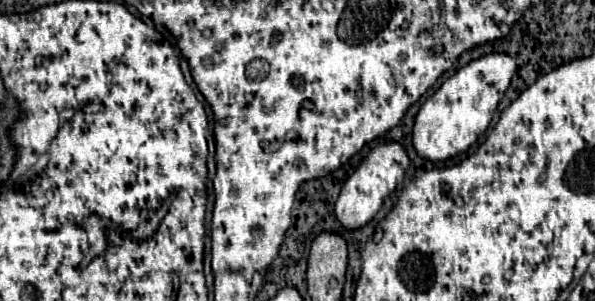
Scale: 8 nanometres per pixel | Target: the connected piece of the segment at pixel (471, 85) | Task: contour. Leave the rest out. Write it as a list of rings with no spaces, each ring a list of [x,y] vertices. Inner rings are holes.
[[[488,53],[480,59],[470,61],[448,81],[444,81],[440,89],[426,99],[414,119],[412,141],[418,155],[430,161],[444,161],[448,157],[464,153],[488,129],[498,101],[504,97],[514,71],[516,61],[510,55]]]

